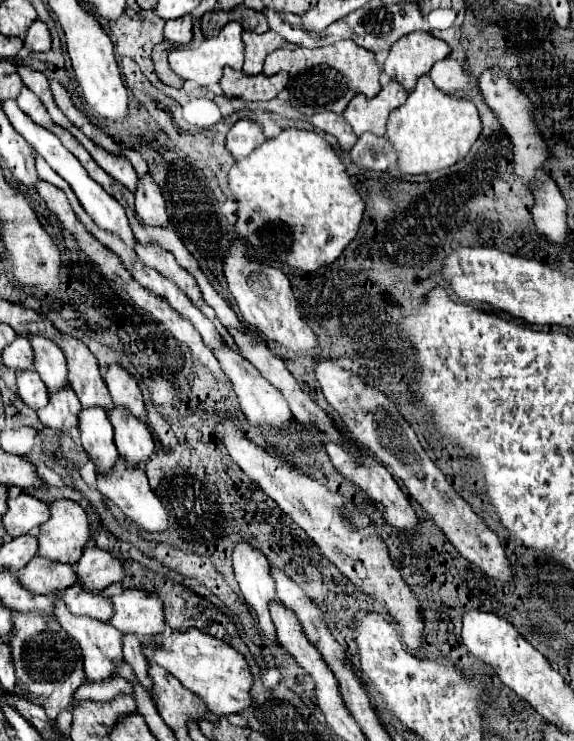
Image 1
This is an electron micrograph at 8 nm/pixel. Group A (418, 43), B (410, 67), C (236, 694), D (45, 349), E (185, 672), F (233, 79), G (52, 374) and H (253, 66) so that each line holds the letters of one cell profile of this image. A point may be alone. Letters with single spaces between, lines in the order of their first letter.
A B
C E
D G
F
H

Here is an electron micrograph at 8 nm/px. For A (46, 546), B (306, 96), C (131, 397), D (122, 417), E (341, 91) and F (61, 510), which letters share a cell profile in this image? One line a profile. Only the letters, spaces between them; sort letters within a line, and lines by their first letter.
A F
B E
C
D

